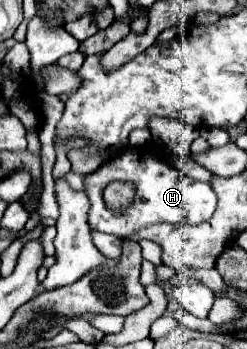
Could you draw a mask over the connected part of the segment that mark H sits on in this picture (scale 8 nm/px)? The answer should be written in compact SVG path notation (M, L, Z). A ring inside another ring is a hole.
M128 146L124 152L120 152L116 158L112 158L108 164L100 166L96 172L88 174L86 178L86 194L90 198L90 214L88 214L88 224L92 230L114 234L118 238L124 238L128 234L134 234L134 230L140 230L142 226L148 224L158 224L158 222L170 222L170 224L200 224L206 222L214 210L216 210L216 194L214 190L198 180L192 180L184 176L180 170L174 166L166 164L166 160L158 158L154 146ZM114 182L134 182L138 192L134 198L134 204L124 210L124 214L114 214L106 208L102 192L104 188Z

